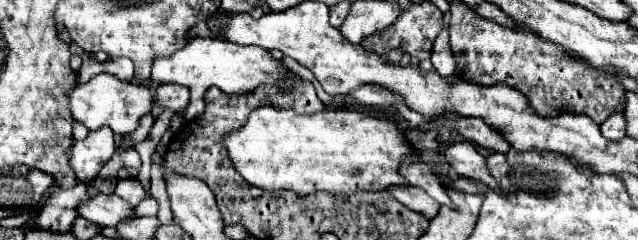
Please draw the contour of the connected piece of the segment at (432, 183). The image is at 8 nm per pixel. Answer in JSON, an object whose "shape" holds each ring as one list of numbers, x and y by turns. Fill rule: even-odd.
{"shape":[[406,160,402,164,402,170,400,174,406,178,406,182,410,186,416,186,416,188,422,188,424,192,428,192,436,202,444,204,444,206,454,206,450,196,446,194,446,188,440,186,440,180,436,174,432,174,432,170,424,164,424,162,418,162,418,164,412,164,410,160]]}

